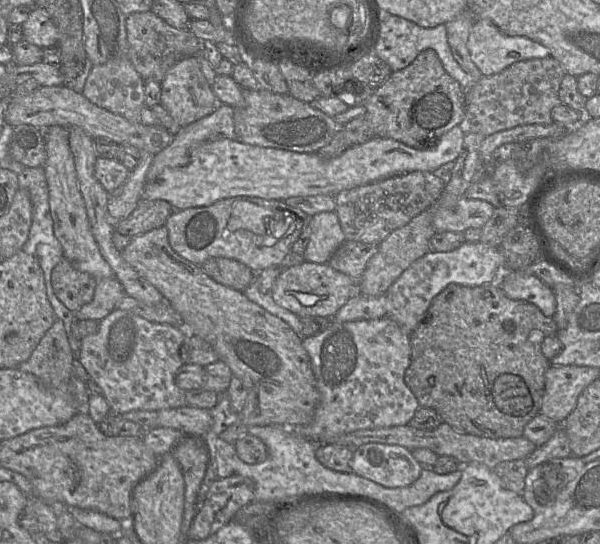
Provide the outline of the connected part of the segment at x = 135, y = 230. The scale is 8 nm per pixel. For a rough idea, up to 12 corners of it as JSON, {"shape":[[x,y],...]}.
{"shape":[[141,199],[115,224],[136,237],[165,225],[173,212],[165,200]]}

